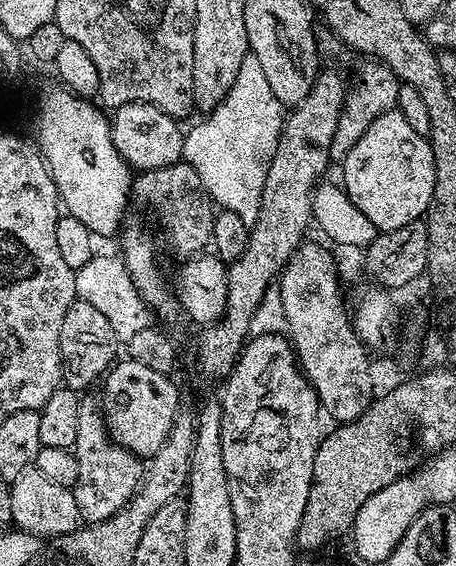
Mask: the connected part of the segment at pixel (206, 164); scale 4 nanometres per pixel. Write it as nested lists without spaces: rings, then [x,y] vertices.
[[[246,54],[231,88],[203,119],[206,119],[203,123],[198,123],[191,131],[185,132],[182,159],[192,165],[192,169],[196,169],[203,192],[221,210],[236,213],[246,228],[253,228],[259,222],[265,178],[268,177],[269,165],[273,161],[284,124],[284,104],[276,97],[276,93],[272,93],[272,85],[268,83],[268,77],[264,77],[264,69],[260,69],[254,55]]]

